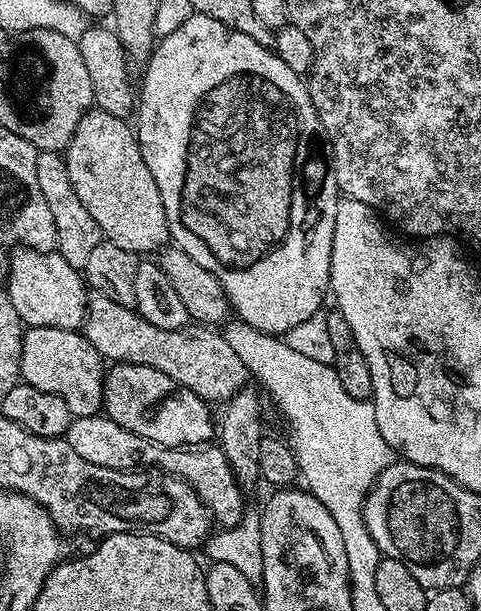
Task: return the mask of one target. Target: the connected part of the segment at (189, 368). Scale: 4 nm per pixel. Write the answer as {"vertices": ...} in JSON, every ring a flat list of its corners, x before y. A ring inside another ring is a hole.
{"vertices":[[97,292,87,301,87,316,81,331,103,355,104,361,153,366,153,370,161,370,161,374,173,378,173,382,185,386,208,402,228,402,249,384,245,362,241,362,233,346,225,342,222,331,211,326,161,330,161,326,145,322,145,318,141,318,134,308,121,306,121,302,113,302,113,298,105,298,105,294]]}

